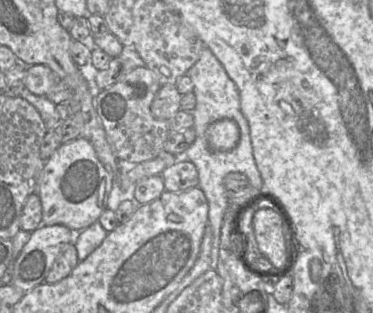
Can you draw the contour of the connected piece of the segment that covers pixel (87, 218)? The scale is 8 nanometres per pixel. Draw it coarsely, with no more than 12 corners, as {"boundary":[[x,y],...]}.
{"boundary":[[79,137],[49,157],[35,194],[40,226],[82,231],[114,177]]}

